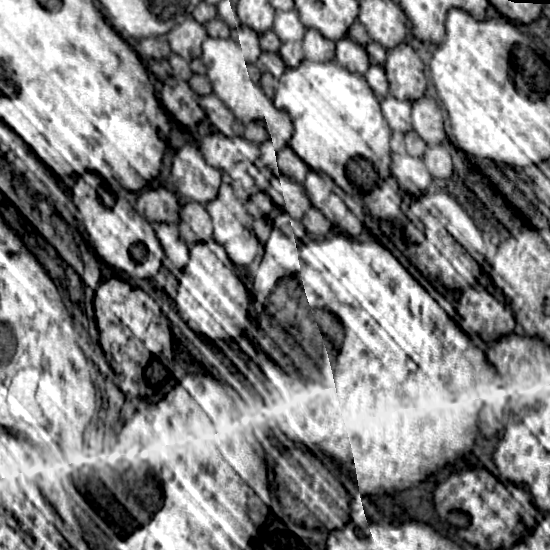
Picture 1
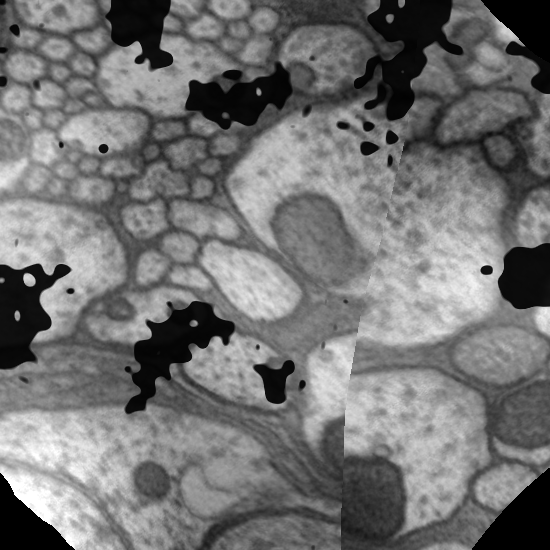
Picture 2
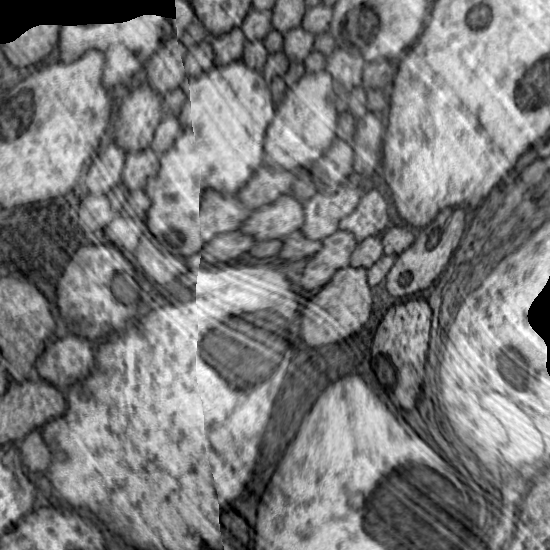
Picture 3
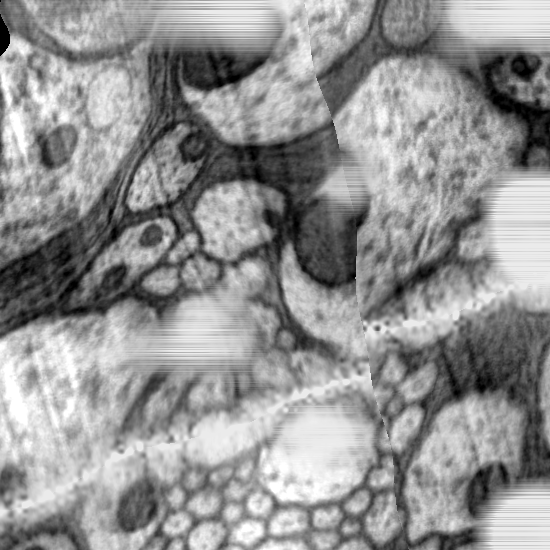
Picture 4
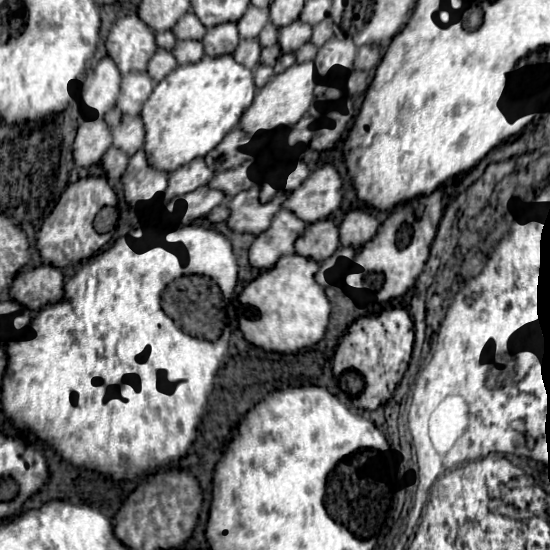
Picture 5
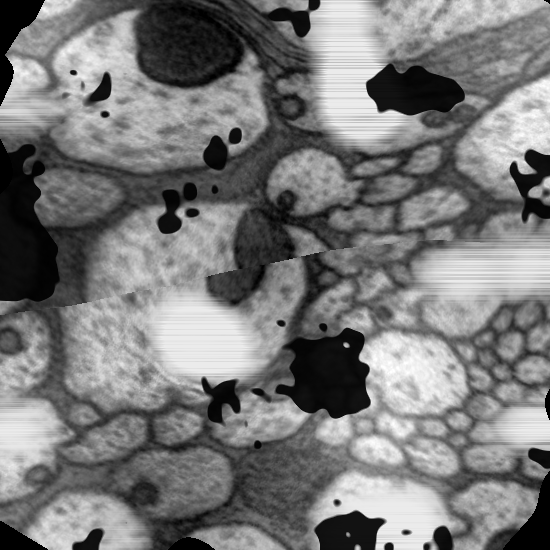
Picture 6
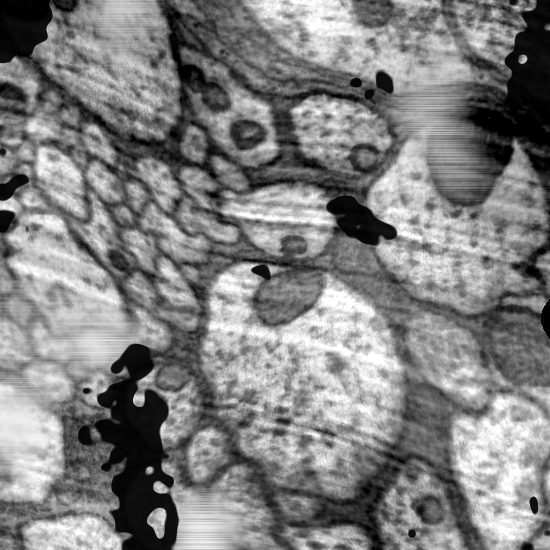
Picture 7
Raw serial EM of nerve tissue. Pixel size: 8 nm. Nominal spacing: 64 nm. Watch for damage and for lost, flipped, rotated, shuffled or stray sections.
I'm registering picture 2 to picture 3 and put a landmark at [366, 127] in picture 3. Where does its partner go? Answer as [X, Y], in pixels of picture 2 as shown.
[80, 182]

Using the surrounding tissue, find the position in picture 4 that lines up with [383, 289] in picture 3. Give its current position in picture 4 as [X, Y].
[179, 224]

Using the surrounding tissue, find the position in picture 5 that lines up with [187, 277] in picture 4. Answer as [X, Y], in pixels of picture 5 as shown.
[331, 235]

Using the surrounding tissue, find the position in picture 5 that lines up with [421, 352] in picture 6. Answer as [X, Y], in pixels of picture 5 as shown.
[221, 112]

